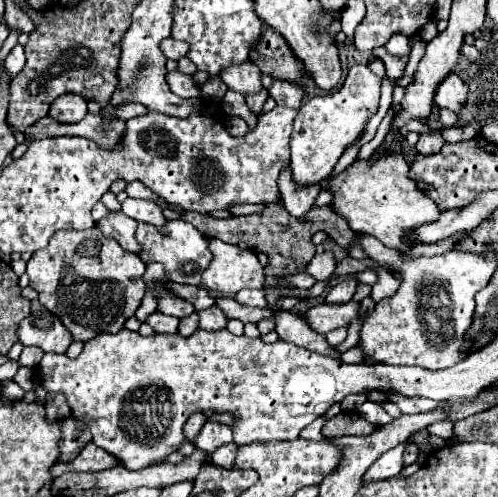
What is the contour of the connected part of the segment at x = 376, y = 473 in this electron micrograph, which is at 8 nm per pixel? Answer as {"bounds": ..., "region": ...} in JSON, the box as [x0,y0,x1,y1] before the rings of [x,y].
{"bounds":[363,443,405,481],"region":[[[405,443],[403,445],[397,445],[393,449],[389,449],[387,453],[383,453],[369,469],[367,473],[363,475],[365,481],[381,481],[385,477],[395,477],[401,473],[401,469],[405,467],[403,465],[403,451],[405,451]]]}

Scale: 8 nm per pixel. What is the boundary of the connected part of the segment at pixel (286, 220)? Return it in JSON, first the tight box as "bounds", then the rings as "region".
{"bounds":[183,201,341,313],"region":[[[281,201],[269,203],[265,205],[263,211],[257,211],[253,215],[243,215],[243,217],[229,217],[229,219],[215,219],[211,215],[203,215],[203,213],[195,213],[195,211],[187,211],[183,217],[183,221],[189,221],[201,235],[205,235],[207,239],[221,239],[223,243],[239,243],[245,241],[249,245],[249,249],[253,251],[261,251],[269,257],[267,269],[265,269],[265,299],[267,299],[267,309],[277,313],[281,311],[279,301],[285,297],[285,293],[279,291],[291,291],[293,285],[283,281],[283,275],[295,275],[301,273],[309,261],[313,259],[313,243],[311,237],[317,231],[325,231],[337,245],[341,245],[341,217],[329,207],[319,207],[319,209],[311,209],[307,211],[307,215],[303,217],[303,221],[299,221],[297,217],[291,217]]]}

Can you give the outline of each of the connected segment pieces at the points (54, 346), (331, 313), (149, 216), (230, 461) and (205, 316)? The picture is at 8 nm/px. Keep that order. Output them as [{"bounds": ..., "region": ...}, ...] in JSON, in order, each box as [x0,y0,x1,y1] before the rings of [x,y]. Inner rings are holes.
[{"bounds":[17,311,71,353],"region":[[[39,311],[25,317],[19,323],[17,337],[25,347],[39,347],[45,353],[65,353],[71,345],[71,335],[67,333],[67,329],[63,329],[61,321],[49,311]]]},{"bounds":[301,301,359,335],"region":[[[347,301],[347,303],[341,303],[341,305],[329,305],[329,303],[315,305],[309,311],[305,311],[301,317],[317,333],[327,335],[329,331],[333,331],[337,327],[349,325],[357,315],[359,315],[359,303]]]},{"bounds":[123,199,167,227],"region":[[[125,199],[123,203],[123,213],[135,221],[143,221],[143,223],[151,223],[155,227],[161,227],[167,223],[163,209],[147,199]]]},{"bounds":[211,443,237,469],"region":[[[229,443],[229,445],[225,445],[225,447],[219,447],[219,449],[211,455],[211,459],[213,459],[215,465],[219,465],[219,467],[223,467],[223,469],[231,469],[231,467],[235,465],[235,453],[237,453],[237,445],[235,445],[235,443]]]},{"bounds":[199,307,227,331],"region":[[[219,307],[205,309],[203,313],[199,313],[199,317],[201,317],[199,325],[205,331],[221,331],[221,329],[227,327],[227,317],[223,315],[223,311]]]}]

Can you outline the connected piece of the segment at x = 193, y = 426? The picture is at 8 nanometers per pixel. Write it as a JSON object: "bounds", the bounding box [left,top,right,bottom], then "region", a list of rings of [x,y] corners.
{"bounds":[185,411,207,441],"region":[[[201,411],[193,413],[193,415],[187,419],[187,423],[185,423],[185,437],[187,437],[189,441],[195,441],[195,437],[197,437],[199,431],[201,431],[201,427],[205,425],[205,421],[207,421],[207,417],[205,417]]]}

